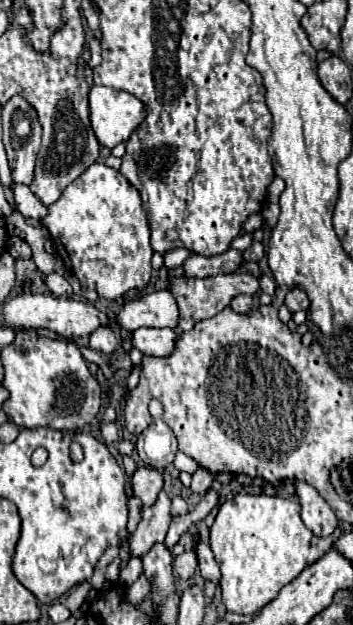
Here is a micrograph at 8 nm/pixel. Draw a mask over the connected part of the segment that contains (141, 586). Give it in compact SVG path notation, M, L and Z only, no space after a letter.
M142 575L132 587L128 587L124 599L128 599L128 603L140 605L140 603L148 597L148 593L150 593L150 583L148 583L148 579Z

